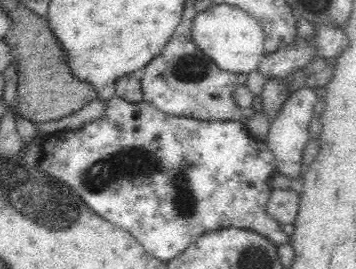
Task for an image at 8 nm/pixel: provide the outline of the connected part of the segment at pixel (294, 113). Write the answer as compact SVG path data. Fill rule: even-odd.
M300 86L295 91L289 93L289 97L282 104L282 108L270 121L267 139L265 143L272 149L276 161L277 173L297 179L302 176L302 153L306 143L311 138L308 133L308 126L314 119L314 106L318 102L318 97L314 94L314 89Z

